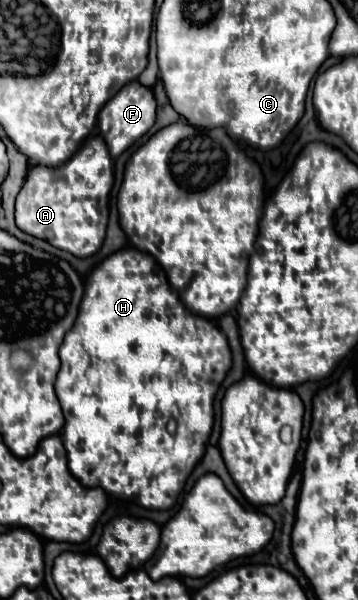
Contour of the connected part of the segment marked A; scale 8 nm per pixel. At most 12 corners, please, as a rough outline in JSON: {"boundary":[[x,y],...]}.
{"boundary":[[102,137],[60,167],[32,167],[16,225],[76,257],[108,225]]}

